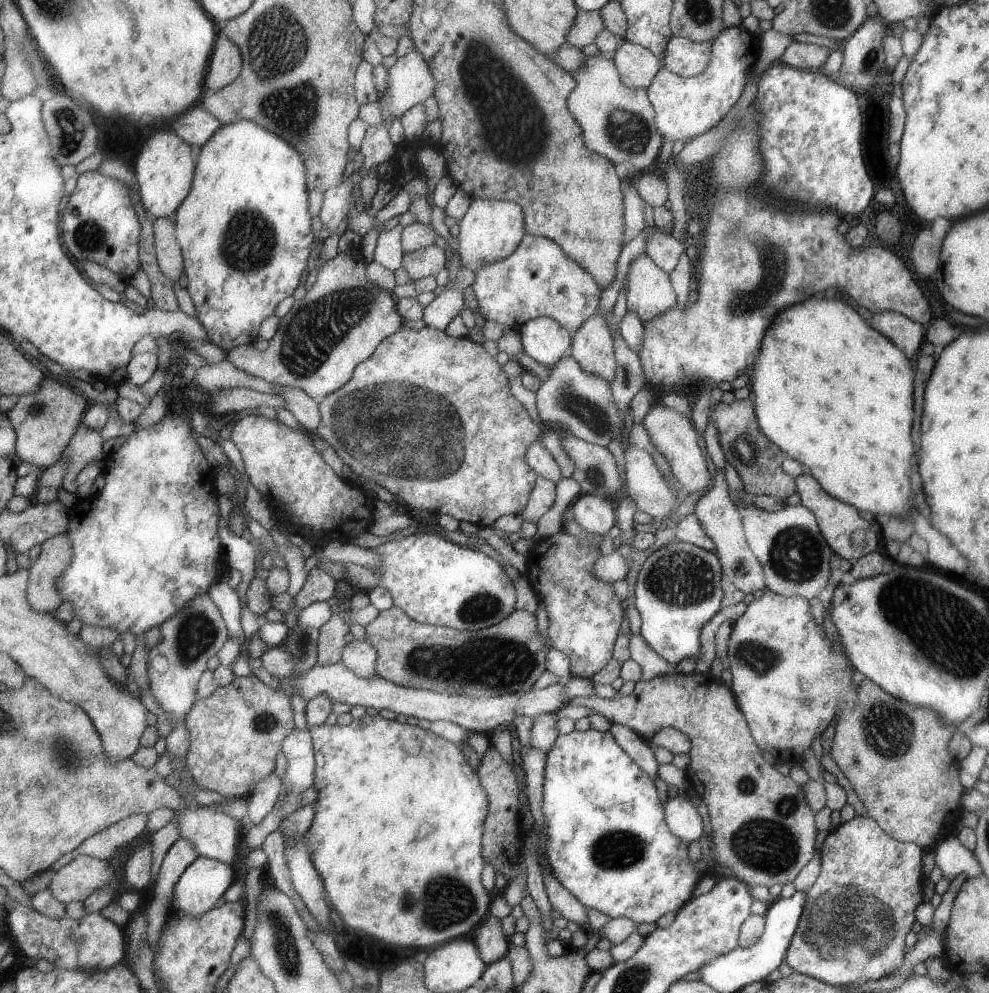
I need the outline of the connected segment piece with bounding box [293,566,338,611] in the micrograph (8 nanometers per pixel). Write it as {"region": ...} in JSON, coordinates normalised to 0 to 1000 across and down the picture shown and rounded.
{"region":[[[320,570],[311,578],[311,583],[301,599],[296,600],[297,612],[300,615],[308,614],[321,605],[335,604],[340,600],[341,585],[335,576]]]}

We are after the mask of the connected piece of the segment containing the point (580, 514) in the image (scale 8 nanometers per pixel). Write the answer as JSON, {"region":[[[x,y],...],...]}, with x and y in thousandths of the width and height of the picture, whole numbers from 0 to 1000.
{"region":[[[586,496],[577,510],[577,516],[579,524],[595,537],[612,539],[622,530],[621,509],[614,502]]]}

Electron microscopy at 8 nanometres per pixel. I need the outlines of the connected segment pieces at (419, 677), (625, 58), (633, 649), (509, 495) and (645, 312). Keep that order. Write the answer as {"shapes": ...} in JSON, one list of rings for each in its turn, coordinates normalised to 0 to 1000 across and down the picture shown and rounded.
{"shapes":[[[[398,608],[393,614],[385,614],[385,618],[364,636],[369,647],[374,647],[382,655],[382,679],[408,692],[478,703],[502,702],[525,696],[532,698],[553,676],[553,651],[543,634],[543,622],[533,614],[523,613],[508,627],[480,636],[425,627]]],[[[629,38],[622,51],[620,62],[629,84],[636,89],[656,88],[661,77],[668,70],[668,61],[650,45]]],[[[646,639],[636,641],[637,663],[647,671],[647,684],[657,684],[666,680],[684,680],[685,669],[678,669],[667,662]]],[[[408,326],[399,336],[387,342],[374,362],[362,367],[357,381],[349,389],[331,398],[323,406],[326,424],[321,433],[322,439],[336,449],[348,464],[351,472],[401,497],[404,506],[412,511],[436,515],[443,519],[454,518],[463,525],[472,524],[483,531],[497,531],[508,520],[528,518],[536,506],[540,491],[544,489],[544,477],[540,471],[537,471],[532,457],[542,444],[549,441],[552,428],[535,419],[533,411],[517,397],[517,389],[509,374],[509,368],[488,350],[488,345],[479,343],[474,337],[459,340],[446,331],[430,328],[422,333],[414,331]]],[[[652,254],[638,261],[633,278],[634,313],[644,316],[650,327],[683,307],[677,278]]]]}

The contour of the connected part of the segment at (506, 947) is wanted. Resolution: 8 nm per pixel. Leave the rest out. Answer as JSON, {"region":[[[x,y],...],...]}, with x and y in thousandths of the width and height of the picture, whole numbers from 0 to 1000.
{"region":[[[496,920],[480,935],[477,944],[493,973],[513,963],[517,957],[518,951],[509,939],[507,925]]]}

